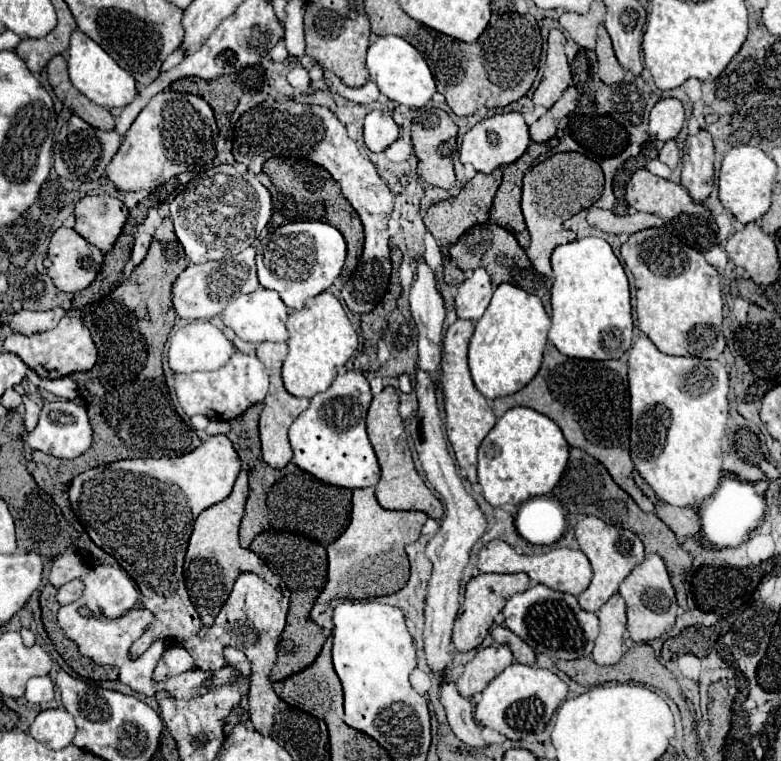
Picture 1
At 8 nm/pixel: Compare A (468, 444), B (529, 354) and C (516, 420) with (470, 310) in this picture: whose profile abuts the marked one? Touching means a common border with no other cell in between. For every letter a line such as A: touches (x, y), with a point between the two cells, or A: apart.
A: touches (467, 319)
B: touches (487, 306)
C: apart

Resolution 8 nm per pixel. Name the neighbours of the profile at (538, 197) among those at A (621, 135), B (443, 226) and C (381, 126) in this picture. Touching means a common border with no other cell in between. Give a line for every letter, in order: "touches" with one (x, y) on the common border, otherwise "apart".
A: touches (600, 168)
B: apart
C: apart

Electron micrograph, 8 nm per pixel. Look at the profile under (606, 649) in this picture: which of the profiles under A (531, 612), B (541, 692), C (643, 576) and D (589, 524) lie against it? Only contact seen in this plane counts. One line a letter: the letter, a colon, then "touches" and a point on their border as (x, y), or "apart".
A: touches (598, 633)
B: apart
C: touches (622, 598)
D: touches (605, 602)

